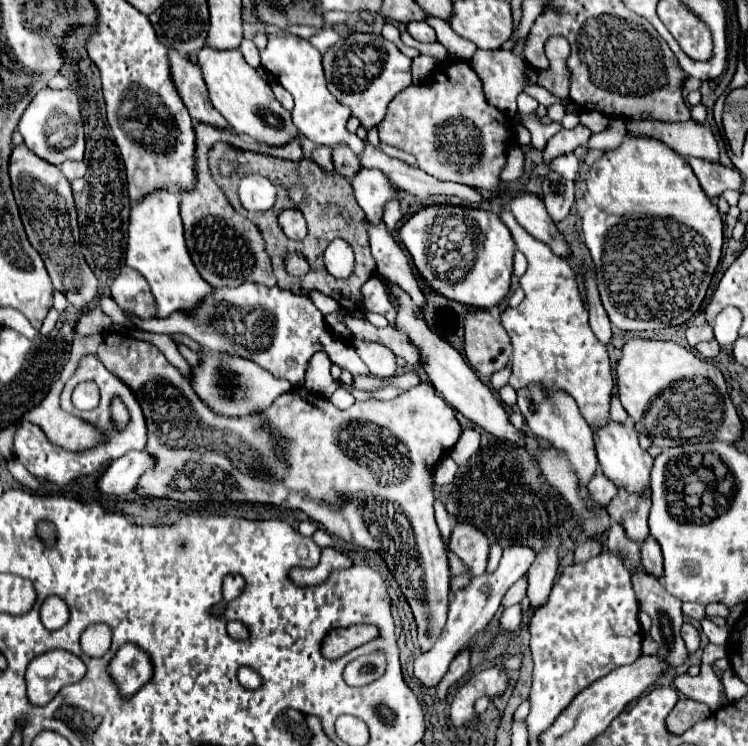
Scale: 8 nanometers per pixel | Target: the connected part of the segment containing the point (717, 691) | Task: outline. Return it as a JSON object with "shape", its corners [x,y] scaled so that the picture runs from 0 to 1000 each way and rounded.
{"shape":[[[945,886],[939,889],[934,906],[908,903],[900,909],[900,917],[913,933],[945,944],[951,949],[951,954],[964,952],[967,946],[975,944],[961,906],[956,903],[952,890]]]}

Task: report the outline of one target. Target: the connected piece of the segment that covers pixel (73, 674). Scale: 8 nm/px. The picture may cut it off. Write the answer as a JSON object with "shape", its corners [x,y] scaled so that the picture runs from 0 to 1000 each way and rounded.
{"shape":[[[68,871],[63,877],[55,877],[36,893],[36,936],[44,946],[60,946],[76,933],[84,920],[106,914],[114,901],[116,893],[95,874]]]}

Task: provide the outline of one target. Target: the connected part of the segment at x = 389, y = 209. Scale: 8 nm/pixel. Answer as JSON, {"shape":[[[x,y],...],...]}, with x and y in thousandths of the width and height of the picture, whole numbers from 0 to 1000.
{"shape":[[[525,265],[523,271],[517,271],[517,276],[515,276],[515,284],[512,284],[512,295],[515,295],[515,300],[517,300],[517,308],[520,308],[520,314],[528,314],[528,308],[531,308],[531,300],[536,298],[536,292],[539,292],[539,287],[536,287],[533,268],[531,268],[531,265]]]}

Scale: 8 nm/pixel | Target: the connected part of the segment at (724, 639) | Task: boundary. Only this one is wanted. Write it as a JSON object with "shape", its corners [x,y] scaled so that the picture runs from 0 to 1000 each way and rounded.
{"shape":[[[947,827],[937,831],[940,849],[945,853],[951,862],[959,865],[972,865],[975,859],[976,847],[973,839],[961,840],[955,836]]]}

